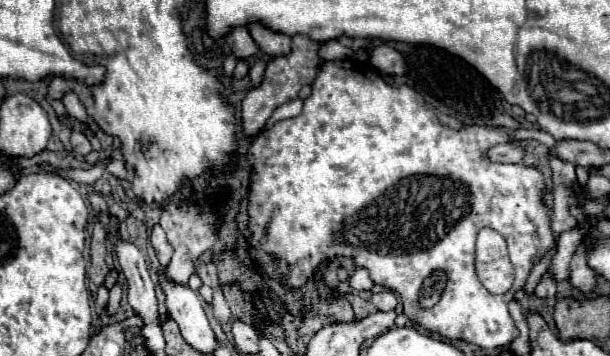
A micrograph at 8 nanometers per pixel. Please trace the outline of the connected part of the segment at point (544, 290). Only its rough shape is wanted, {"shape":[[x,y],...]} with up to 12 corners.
{"shape":[[548,274],[538,282],[534,294],[538,298],[552,298],[550,288],[556,288]]}

